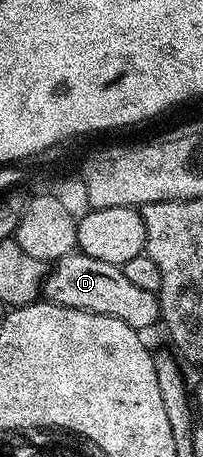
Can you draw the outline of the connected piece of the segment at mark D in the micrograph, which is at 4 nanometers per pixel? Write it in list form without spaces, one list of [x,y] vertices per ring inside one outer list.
[[[81,253],[65,255],[47,270],[42,295],[45,302],[61,307],[100,313],[104,317],[116,317],[139,333],[146,333],[153,323],[157,324],[162,314],[155,292],[139,289],[133,281],[128,281],[121,267],[108,261],[96,261],[96,257]]]

